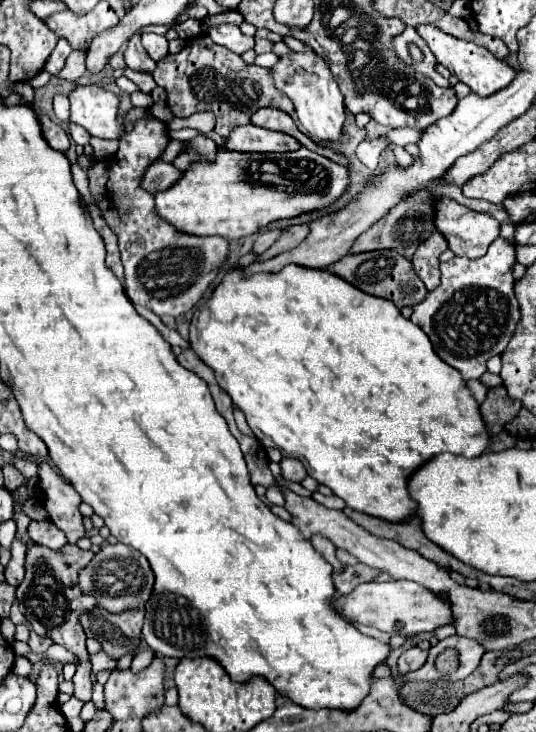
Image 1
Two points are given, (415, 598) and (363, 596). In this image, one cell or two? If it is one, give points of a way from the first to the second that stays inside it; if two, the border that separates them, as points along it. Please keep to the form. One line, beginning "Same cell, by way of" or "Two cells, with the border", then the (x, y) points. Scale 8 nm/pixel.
Same cell, by way of (389, 604)

